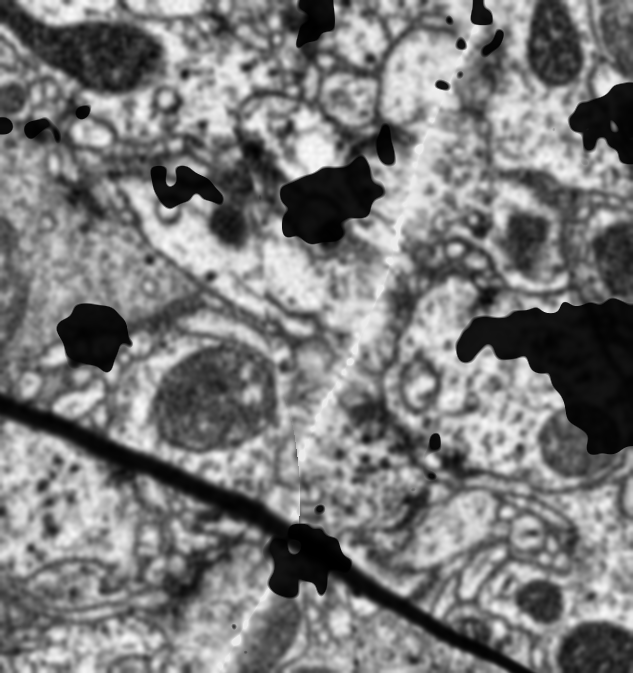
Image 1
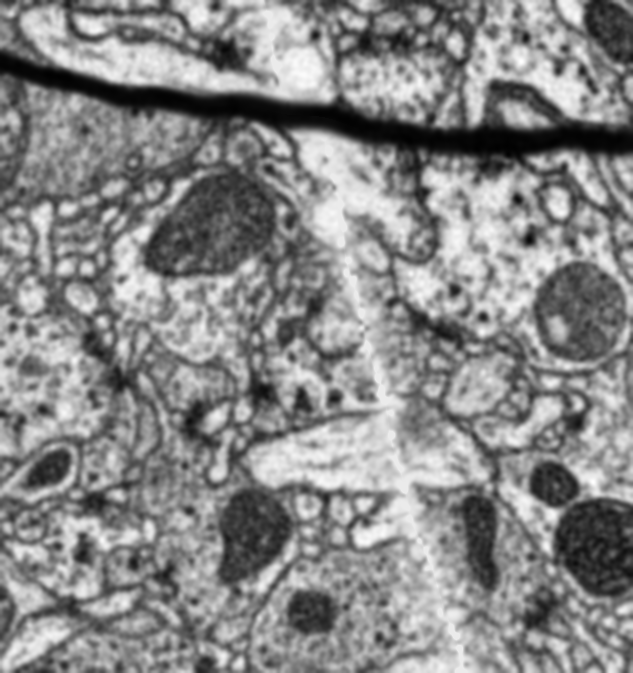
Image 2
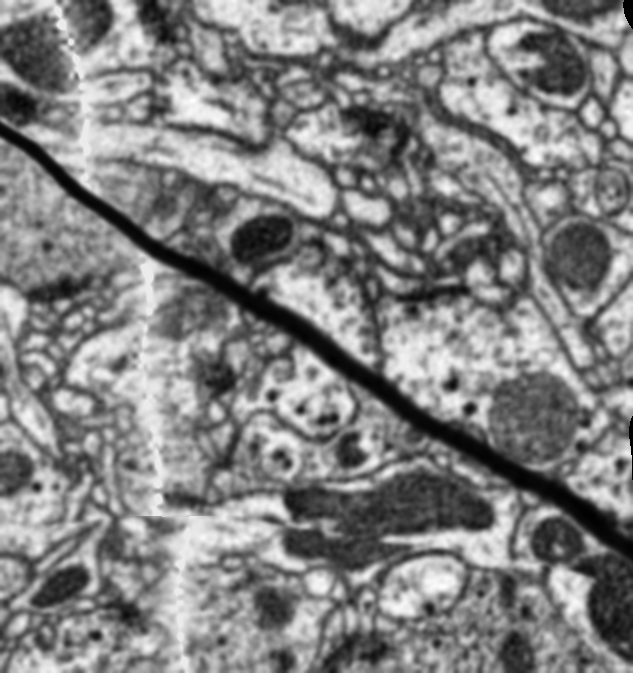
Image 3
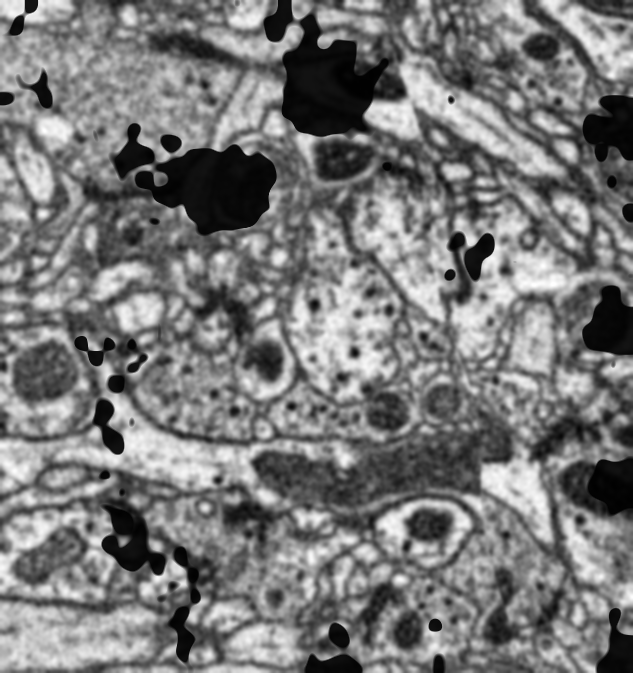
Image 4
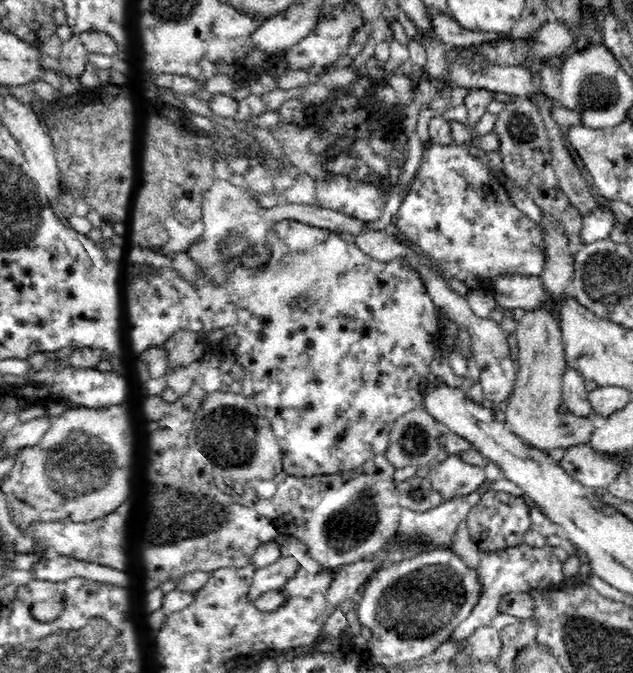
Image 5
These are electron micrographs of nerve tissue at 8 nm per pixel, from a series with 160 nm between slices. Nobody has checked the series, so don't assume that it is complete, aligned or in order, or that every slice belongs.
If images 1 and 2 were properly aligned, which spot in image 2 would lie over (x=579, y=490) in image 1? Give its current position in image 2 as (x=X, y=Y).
(x=581, y=370)

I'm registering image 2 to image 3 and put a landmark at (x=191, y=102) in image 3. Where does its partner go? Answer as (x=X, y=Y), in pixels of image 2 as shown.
(x=250, y=43)

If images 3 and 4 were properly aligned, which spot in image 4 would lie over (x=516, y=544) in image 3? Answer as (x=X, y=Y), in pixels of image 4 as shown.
(x=538, y=480)

